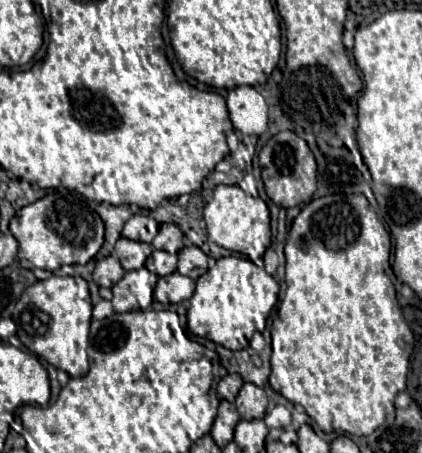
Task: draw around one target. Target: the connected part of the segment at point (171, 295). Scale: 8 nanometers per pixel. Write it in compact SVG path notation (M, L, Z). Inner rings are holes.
M172 272L164 278L158 280L154 288L154 298L160 304L172 304L172 302L182 302L192 298L194 294L194 280L188 276L180 276L180 272Z

